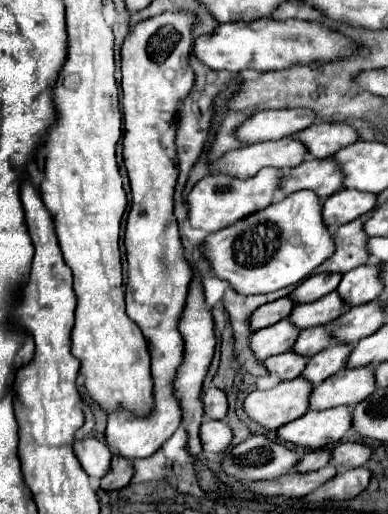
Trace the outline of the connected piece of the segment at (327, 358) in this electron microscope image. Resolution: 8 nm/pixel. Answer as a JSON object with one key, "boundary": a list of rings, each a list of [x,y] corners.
{"boundary":[[[332,346],[332,348],[326,348],[326,350],[314,354],[308,360],[308,364],[300,376],[306,378],[310,384],[318,386],[328,376],[342,370],[342,362],[346,362],[346,354],[350,354],[350,350],[352,350],[352,346]]]}

